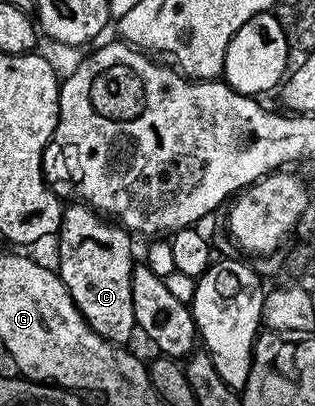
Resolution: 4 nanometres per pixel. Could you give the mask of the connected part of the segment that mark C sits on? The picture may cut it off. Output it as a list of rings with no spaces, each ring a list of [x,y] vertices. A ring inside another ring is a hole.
[[[84,202],[76,203],[70,208],[68,205],[61,213],[61,241],[57,244],[61,255],[59,275],[91,330],[113,344],[128,345],[137,328],[131,296],[134,237],[96,208]]]

